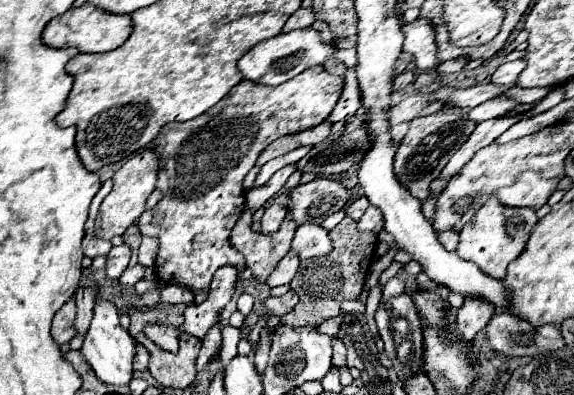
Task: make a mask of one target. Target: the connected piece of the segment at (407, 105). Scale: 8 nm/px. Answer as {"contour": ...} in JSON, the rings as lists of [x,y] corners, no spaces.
{"contour":[[[418,93],[418,95],[410,95],[410,97],[406,97],[404,101],[400,101],[398,105],[394,105],[388,113],[388,125],[390,127],[394,127],[394,125],[398,125],[398,123],[410,123],[412,119],[416,119],[416,117],[420,117],[420,115],[426,115],[426,107],[428,107],[428,113],[434,109],[432,105],[430,105],[430,95],[426,93]]]}

